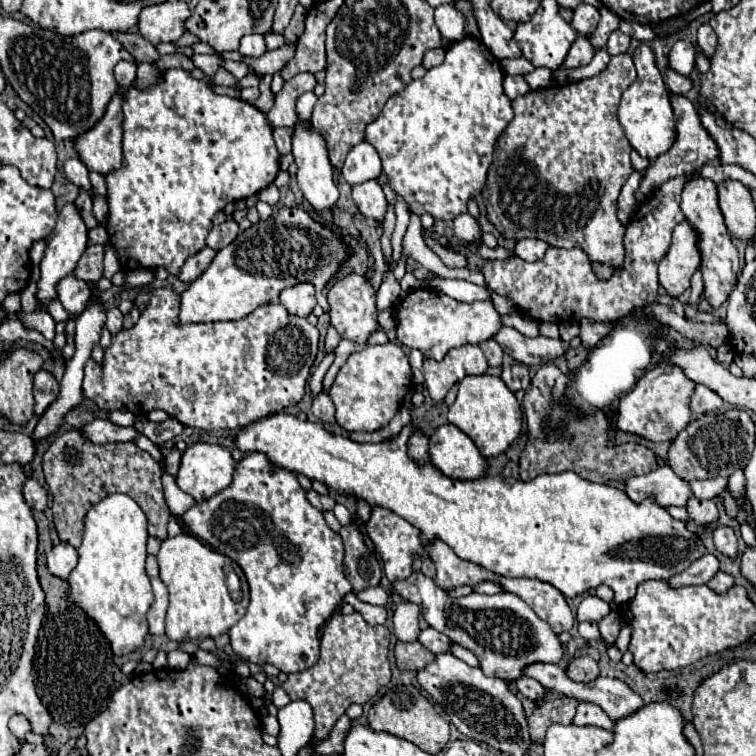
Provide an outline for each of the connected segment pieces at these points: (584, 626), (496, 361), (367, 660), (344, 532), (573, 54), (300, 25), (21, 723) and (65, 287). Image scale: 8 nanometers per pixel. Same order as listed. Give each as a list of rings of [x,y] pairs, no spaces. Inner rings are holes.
[[[581,622],[578,625],[578,632],[587,641],[593,641],[593,639],[599,639],[599,631],[597,631],[596,622]]]
[[[489,339],[489,341],[485,341],[485,343],[479,343],[479,347],[481,347],[483,355],[487,357],[489,367],[501,365],[501,361],[503,361],[503,349],[499,347],[499,343],[497,343],[495,339]]]
[[[351,613],[347,617],[343,615],[331,615],[323,627],[321,633],[321,657],[319,661],[299,673],[291,673],[287,681],[281,685],[285,693],[291,699],[303,699],[307,701],[315,711],[315,737],[325,739],[329,731],[333,729],[333,723],[347,711],[351,703],[367,703],[375,693],[389,683],[391,679],[391,663],[389,663],[389,637],[391,631],[385,625],[369,625],[361,613]]]
[[[349,523],[341,527],[339,535],[343,537],[343,545],[345,545],[343,573],[347,581],[353,585],[353,591],[363,591],[367,587],[379,585],[383,577],[381,559],[367,549],[359,527],[355,523]]]
[[[577,37],[573,47],[569,49],[569,55],[565,57],[565,67],[567,69],[577,69],[577,67],[585,67],[591,63],[595,55],[595,47],[589,43],[587,37]]]
[[[298,4],[288,27],[283,33],[286,43],[297,42],[298,36],[300,37],[304,31],[306,14],[307,10],[302,5]]]
[[[15,715],[15,717],[9,721],[9,729],[11,729],[19,739],[23,739],[23,741],[27,741],[27,743],[35,743],[35,741],[37,741],[37,735],[31,733],[29,723],[25,723],[25,717],[21,717],[21,715]]]
[[[73,273],[63,277],[57,283],[57,299],[63,303],[63,307],[71,313],[81,313],[91,297],[91,289],[85,281],[77,279]]]

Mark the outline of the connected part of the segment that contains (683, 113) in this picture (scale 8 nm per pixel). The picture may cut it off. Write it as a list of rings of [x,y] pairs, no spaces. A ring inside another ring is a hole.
[[[671,95],[671,105],[673,105],[673,111],[675,111],[675,117],[677,117],[677,141],[673,143],[673,147],[659,155],[655,163],[651,163],[651,167],[645,171],[643,175],[643,183],[639,185],[637,189],[637,203],[645,203],[647,197],[657,189],[661,187],[665,181],[669,181],[671,177],[679,177],[679,175],[685,175],[685,173],[691,173],[695,169],[701,169],[703,165],[711,163],[713,159],[719,157],[719,147],[717,143],[713,141],[713,137],[707,133],[707,129],[701,125],[701,119],[699,119],[699,113],[695,111],[695,107],[691,105],[689,99],[685,99],[683,95]]]

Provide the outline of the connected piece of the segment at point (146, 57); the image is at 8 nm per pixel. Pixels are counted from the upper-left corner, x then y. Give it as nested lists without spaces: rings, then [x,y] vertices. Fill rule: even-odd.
[[[115,33],[113,37],[119,39],[119,43],[135,57],[137,63],[143,63],[143,61],[147,61],[147,63],[157,63],[159,57],[161,57],[161,55],[157,53],[155,45],[149,43],[149,41],[147,41],[143,35],[139,35],[139,33]]]

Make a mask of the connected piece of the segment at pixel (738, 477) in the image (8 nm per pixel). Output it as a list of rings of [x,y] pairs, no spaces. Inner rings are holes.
[[[737,469],[729,477],[729,489],[733,491],[733,495],[743,495],[743,487],[745,487],[745,473],[743,473],[743,469]]]

